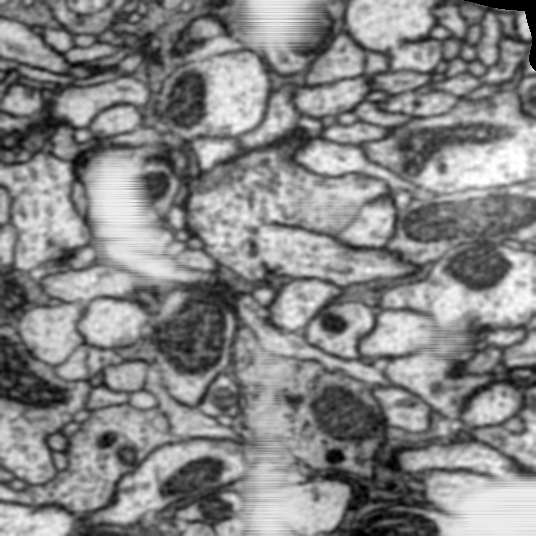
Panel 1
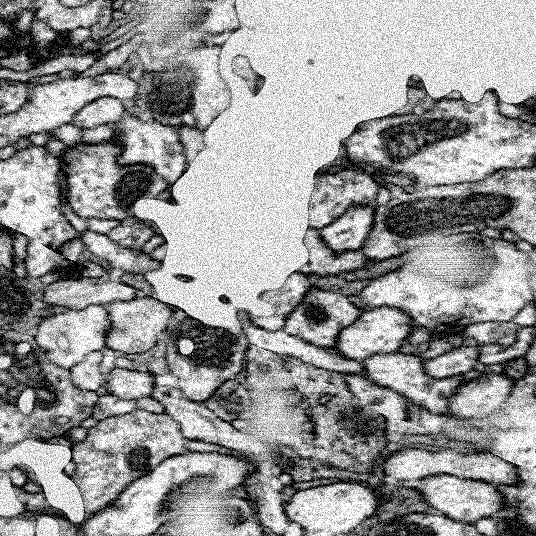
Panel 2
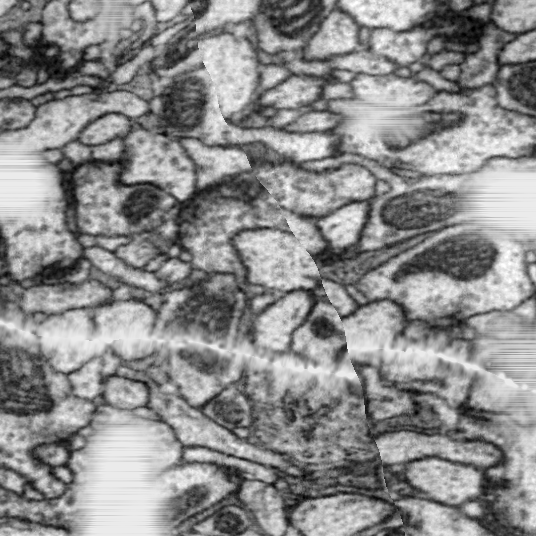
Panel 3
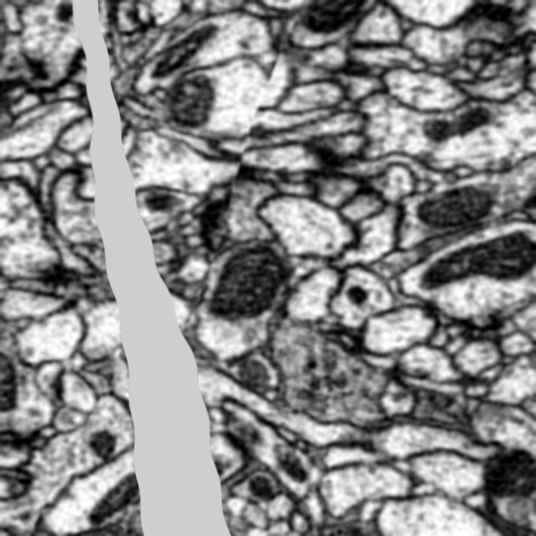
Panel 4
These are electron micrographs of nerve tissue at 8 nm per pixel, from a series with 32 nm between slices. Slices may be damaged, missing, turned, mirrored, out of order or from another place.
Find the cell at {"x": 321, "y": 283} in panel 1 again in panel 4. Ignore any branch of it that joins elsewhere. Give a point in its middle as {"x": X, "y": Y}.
{"x": 310, "y": 301}

